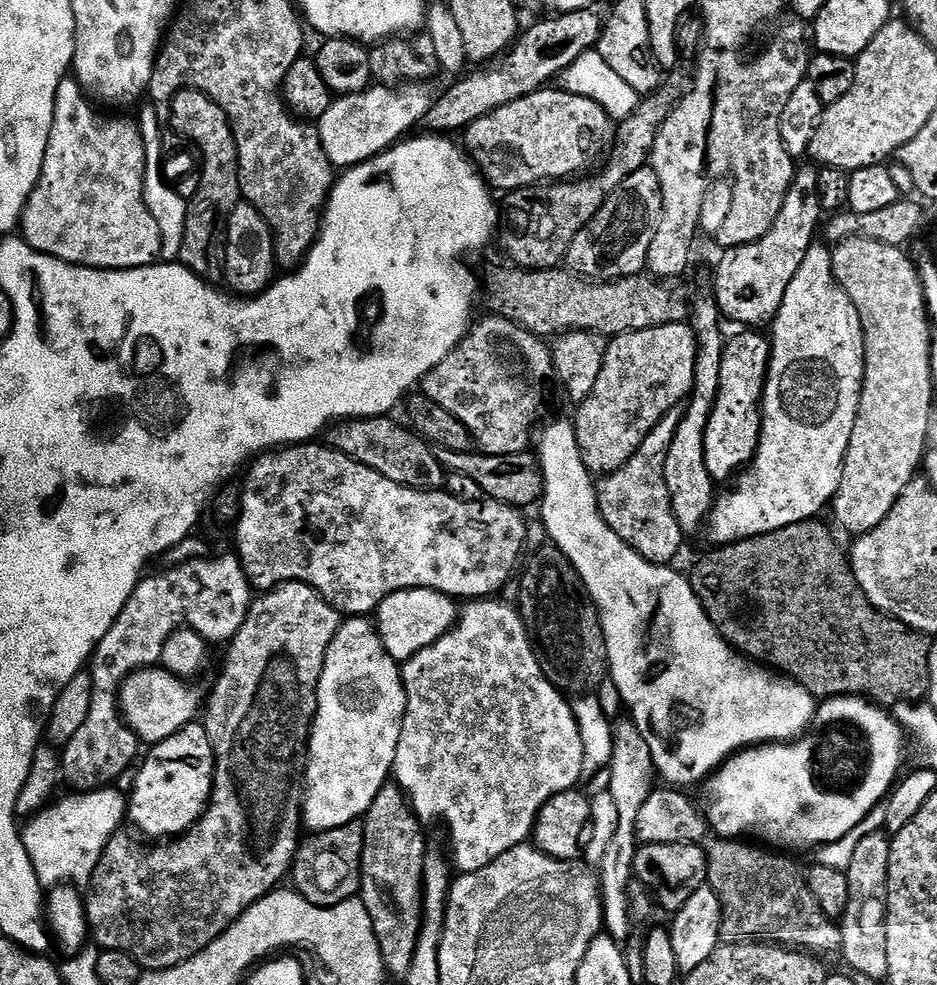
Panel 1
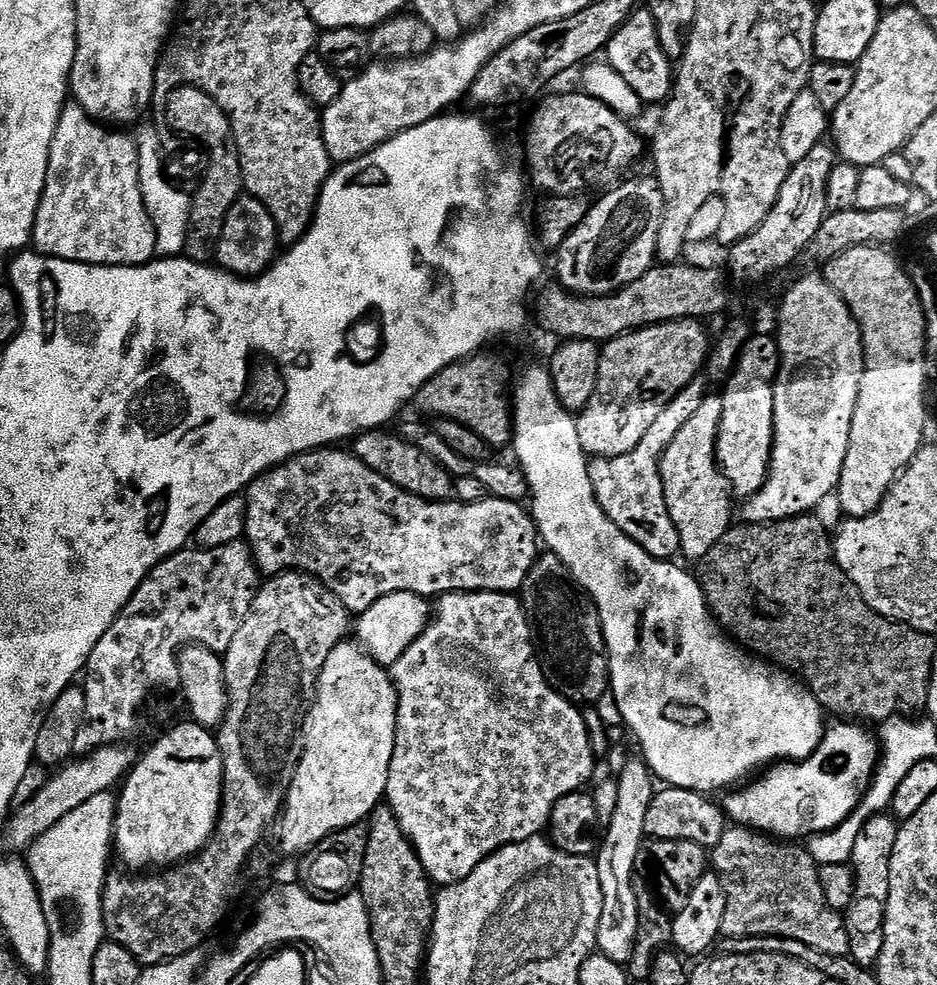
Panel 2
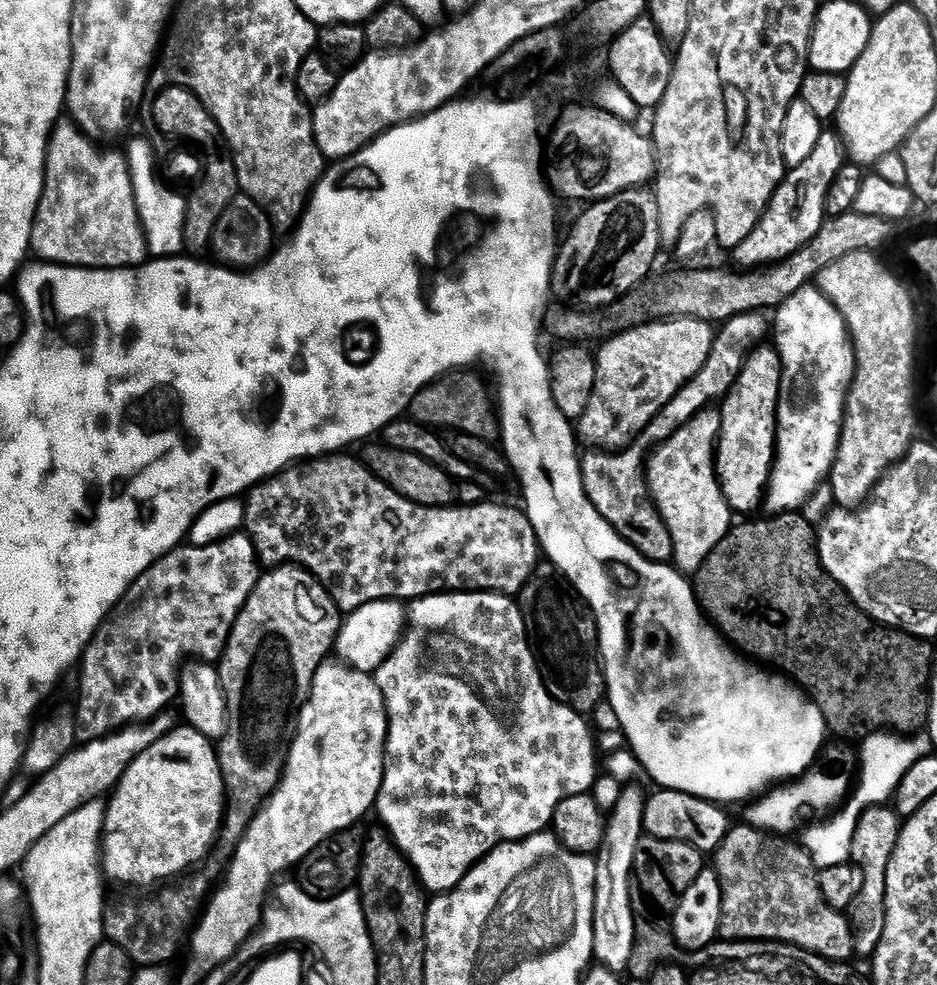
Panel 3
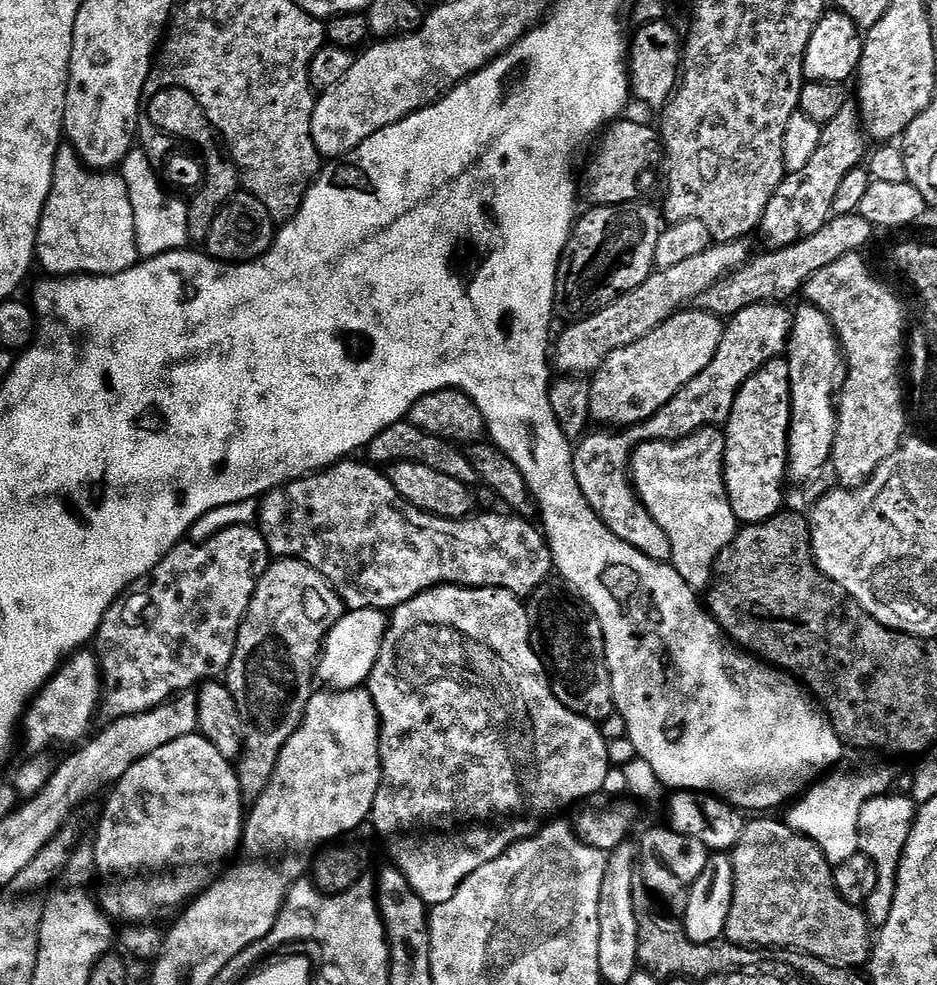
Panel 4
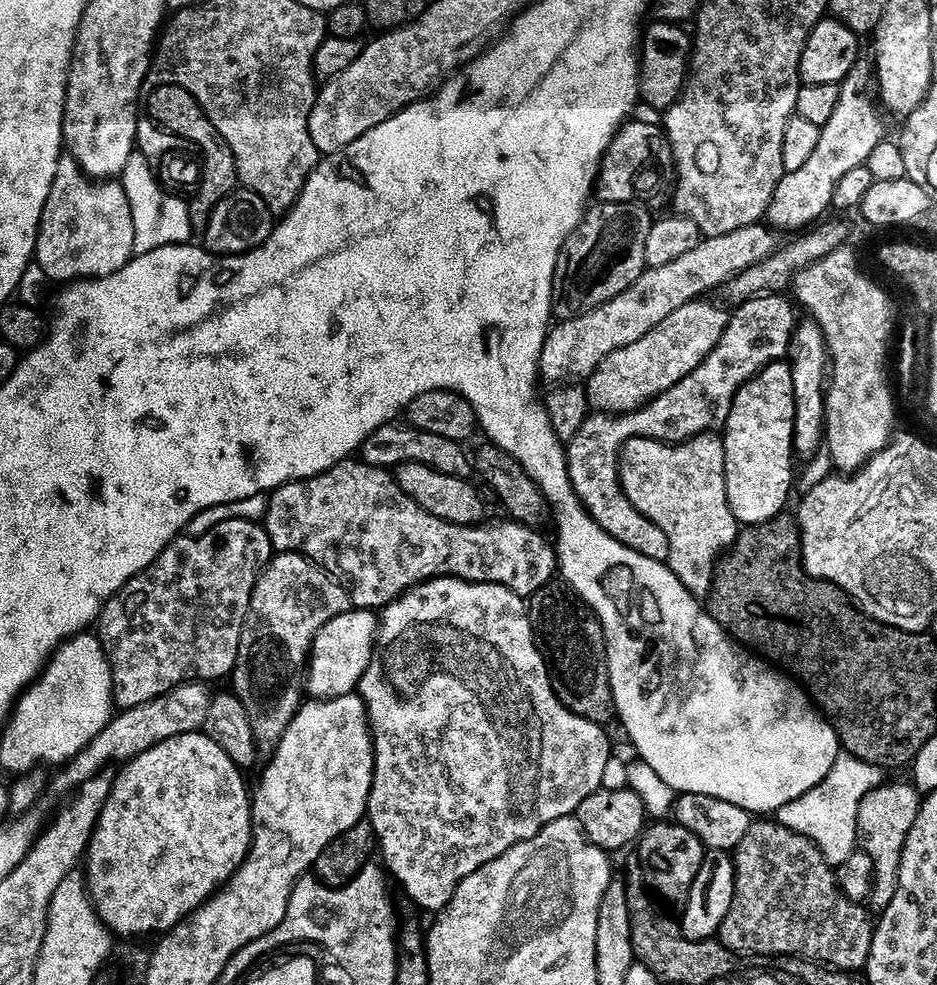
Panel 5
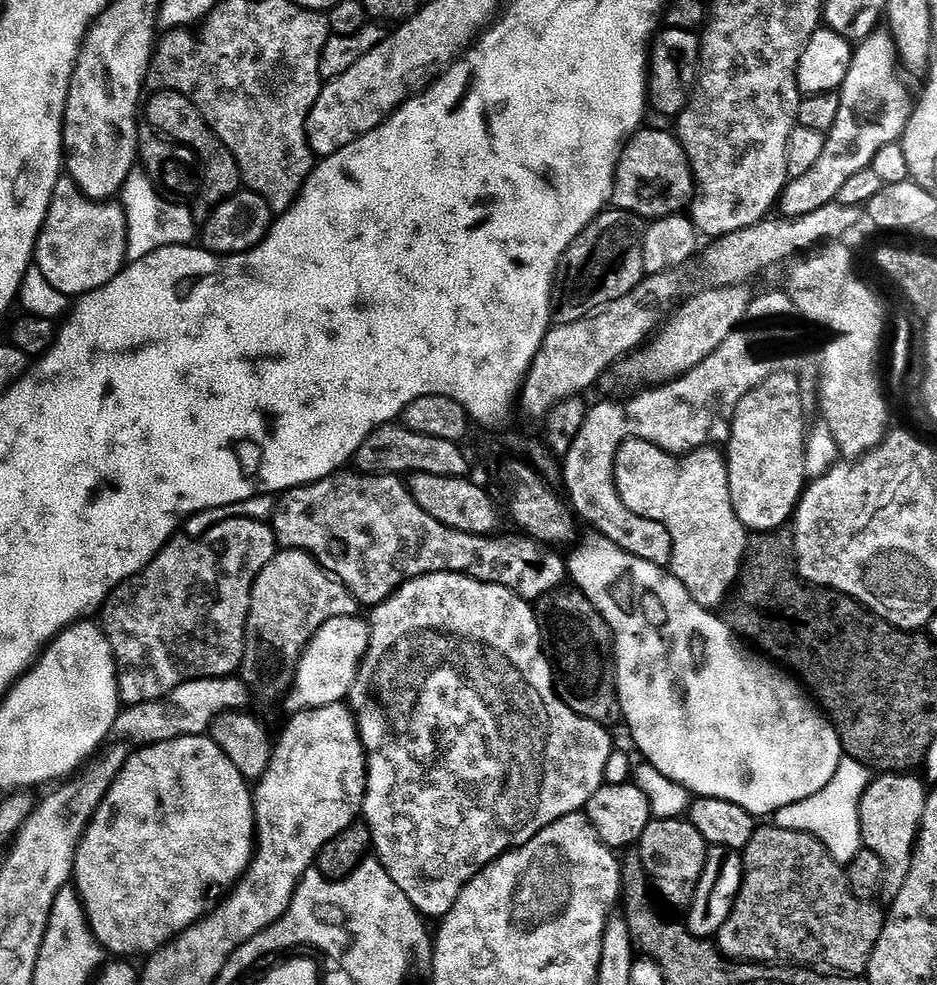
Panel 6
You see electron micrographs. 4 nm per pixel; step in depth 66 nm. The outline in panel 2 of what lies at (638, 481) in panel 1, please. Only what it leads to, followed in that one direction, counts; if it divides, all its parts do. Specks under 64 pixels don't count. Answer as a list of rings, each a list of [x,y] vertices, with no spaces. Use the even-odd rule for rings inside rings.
[[[693,382],[684,387],[679,394],[654,418],[654,426],[646,430],[646,435],[630,454],[622,454],[618,458],[595,457],[589,463],[588,473],[596,500],[602,510],[618,526],[618,530],[625,532],[630,539],[642,550],[646,550],[655,560],[665,562],[681,555],[678,530],[670,518],[670,510],[666,510],[666,494],[662,490],[662,474],[660,473],[660,459],[666,454],[670,442],[674,442],[674,434],[690,422],[690,418],[702,406],[706,398],[706,391],[700,382]]]

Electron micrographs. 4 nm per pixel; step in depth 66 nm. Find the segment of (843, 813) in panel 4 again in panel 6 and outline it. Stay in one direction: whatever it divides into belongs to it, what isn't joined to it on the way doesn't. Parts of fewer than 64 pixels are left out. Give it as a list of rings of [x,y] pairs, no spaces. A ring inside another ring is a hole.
[[[843,754],[839,758],[838,772],[831,776],[826,787],[818,790],[817,795],[812,795],[807,802],[801,805],[783,807],[782,810],[773,813],[773,823],[782,829],[806,832],[818,837],[826,846],[831,857],[839,864],[847,866],[856,856],[861,855],[864,848],[860,804],[871,781],[872,776],[869,769],[862,767],[856,759]]]

